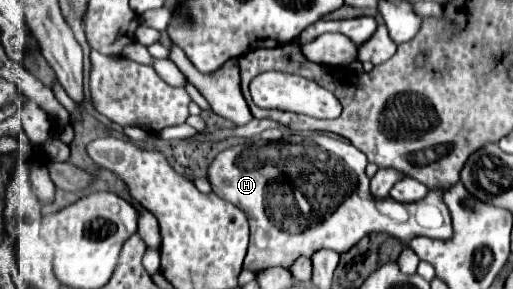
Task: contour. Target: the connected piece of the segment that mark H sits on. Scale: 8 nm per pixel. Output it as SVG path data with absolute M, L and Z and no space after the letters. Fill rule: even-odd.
M295 132L291 136L283 136L281 142L263 142L251 140L237 146L229 146L221 150L215 160L209 164L209 182L213 192L235 204L237 208L245 210L251 226L251 242L245 256L245 268L247 270L263 270L271 266L283 266L289 268L295 258L307 256L311 258L313 252L321 248L331 248L335 252L347 252L351 246L355 246L361 238L383 232L393 238L399 238L401 242L409 242L415 236L429 236L439 240L449 240L453 234L451 228L451 214L449 208L443 202L443 194L439 190L429 190L427 198L419 202L399 204L393 198L373 198L369 190L369 176L365 174L367 158L361 150L357 150L347 140L337 140L327 134L313 134L313 132ZM273 162L289 164L289 170L285 166L285 172L275 166ZM299 166L309 166L309 172L299 170ZM329 204L339 204L329 214Z

